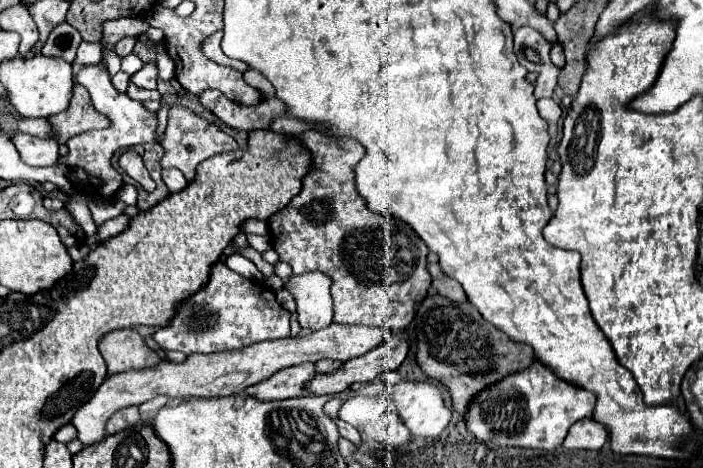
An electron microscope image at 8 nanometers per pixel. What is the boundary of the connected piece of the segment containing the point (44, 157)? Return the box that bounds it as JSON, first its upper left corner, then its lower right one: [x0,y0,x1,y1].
[13,134,59,166]

